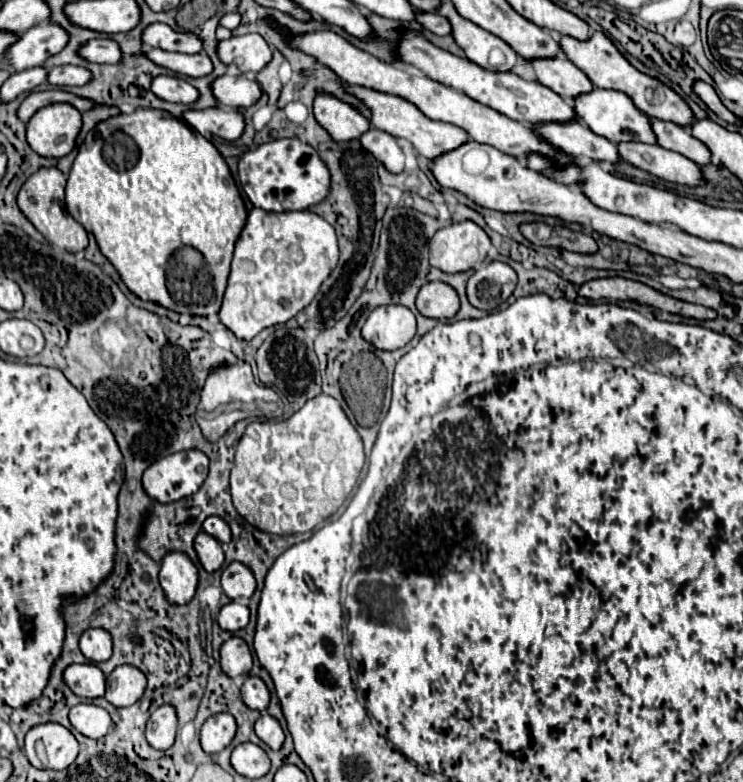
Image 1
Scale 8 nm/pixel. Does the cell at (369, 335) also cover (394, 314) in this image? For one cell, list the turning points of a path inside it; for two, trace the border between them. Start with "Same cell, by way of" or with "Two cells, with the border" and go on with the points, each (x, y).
Same cell, by way of (380, 326)

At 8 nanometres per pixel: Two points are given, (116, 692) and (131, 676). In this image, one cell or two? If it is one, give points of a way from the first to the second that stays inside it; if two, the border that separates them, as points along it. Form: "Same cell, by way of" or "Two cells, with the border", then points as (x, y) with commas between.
Same cell, by way of (124, 684)

